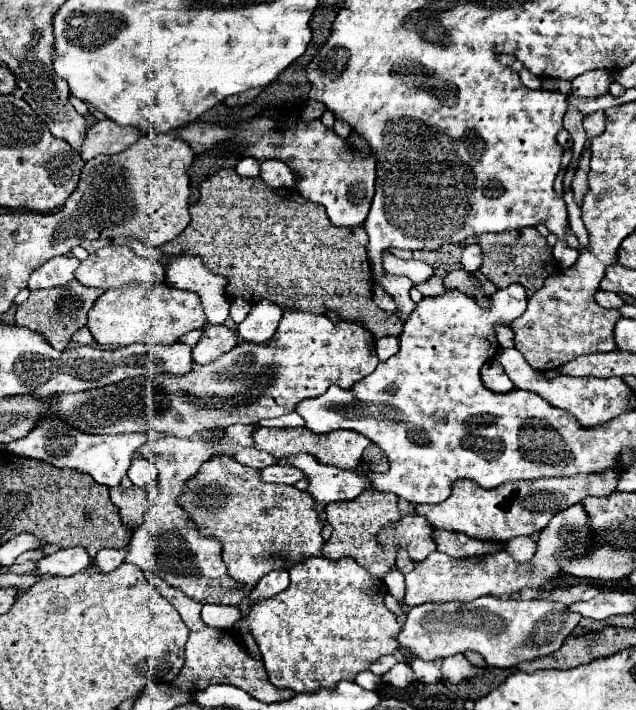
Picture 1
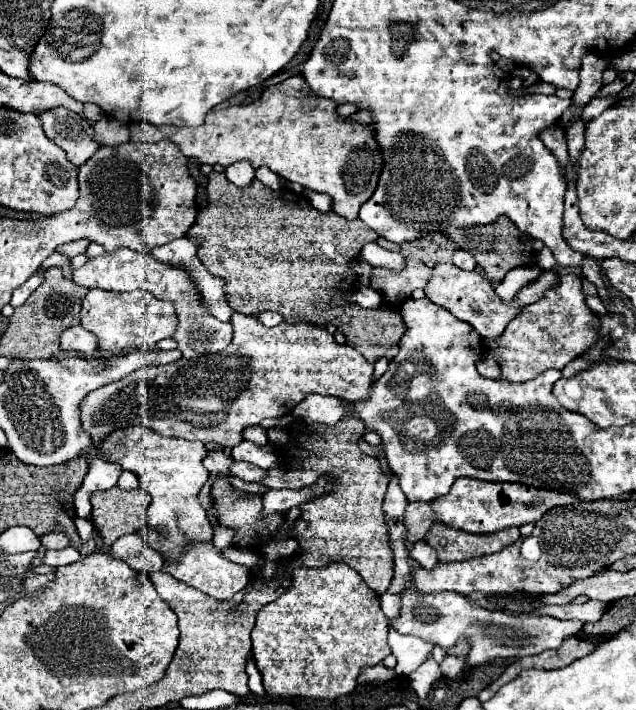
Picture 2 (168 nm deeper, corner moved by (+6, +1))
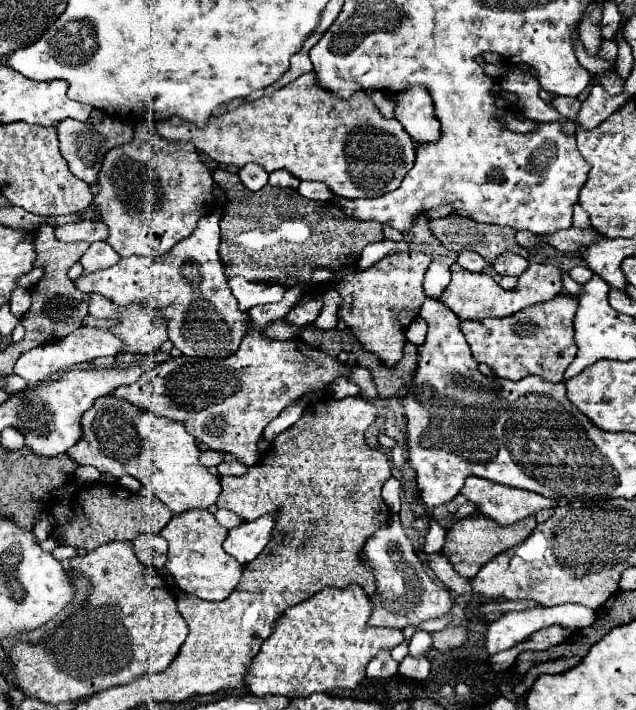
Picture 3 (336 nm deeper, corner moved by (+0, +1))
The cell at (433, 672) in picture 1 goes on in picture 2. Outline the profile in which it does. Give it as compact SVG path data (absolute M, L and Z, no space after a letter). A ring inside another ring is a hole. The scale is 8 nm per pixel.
M395 630L389 632L389 646L391 654L397 658L395 672L399 676L409 676L413 670L417 670L433 650L433 642L417 636L403 636Z

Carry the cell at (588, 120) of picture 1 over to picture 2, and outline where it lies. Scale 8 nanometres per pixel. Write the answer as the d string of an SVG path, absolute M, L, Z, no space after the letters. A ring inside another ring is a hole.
M613 94L613 96L605 96L605 98L593 98L593 100L585 106L585 110L583 110L583 120L587 122L587 120L599 116L599 114L601 114L603 110L607 110L609 106L613 106L613 104L615 104L613 98L617 98L617 96Z

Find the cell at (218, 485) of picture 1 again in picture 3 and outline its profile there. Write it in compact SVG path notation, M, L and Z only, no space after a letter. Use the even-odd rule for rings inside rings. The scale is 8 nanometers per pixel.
M205 450L203 454L201 454L201 458L199 458L199 462L203 464L203 466L219 466L221 462L223 462L223 454L221 452L213 452L213 450Z

